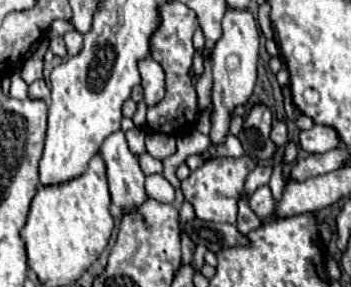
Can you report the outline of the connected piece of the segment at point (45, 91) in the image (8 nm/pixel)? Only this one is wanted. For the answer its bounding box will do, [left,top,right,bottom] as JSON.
[29,80,49,102]

